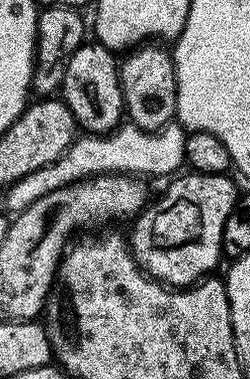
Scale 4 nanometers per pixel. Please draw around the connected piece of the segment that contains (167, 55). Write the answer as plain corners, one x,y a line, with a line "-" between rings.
156,42
137,46
131,49
118,64
127,119
134,127
150,132
157,132
176,120
176,103
178,102
176,61
169,49
167,52
159,46
161,45

